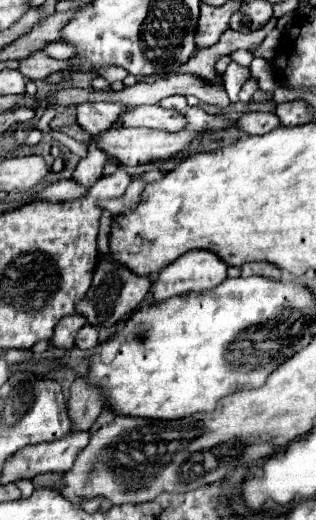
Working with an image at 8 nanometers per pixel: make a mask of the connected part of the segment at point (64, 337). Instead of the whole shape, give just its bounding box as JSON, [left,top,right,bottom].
[52,312,86,348]

